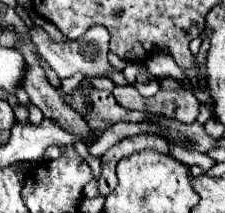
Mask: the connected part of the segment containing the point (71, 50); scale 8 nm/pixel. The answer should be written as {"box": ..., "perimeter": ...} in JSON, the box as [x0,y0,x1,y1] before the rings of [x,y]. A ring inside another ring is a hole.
{"box":[30,25,112,79],"perimeter":[[[94,25],[80,39],[66,41],[66,43],[60,43],[60,45],[56,41],[52,41],[48,37],[48,33],[44,29],[40,29],[40,27],[30,31],[30,35],[32,35],[34,45],[38,45],[38,53],[50,63],[50,67],[58,73],[60,79],[72,77],[76,73],[82,73],[84,77],[104,77],[104,75],[108,75],[112,71],[112,65],[108,61],[108,39],[110,39],[110,35],[108,35],[106,27]]]}

